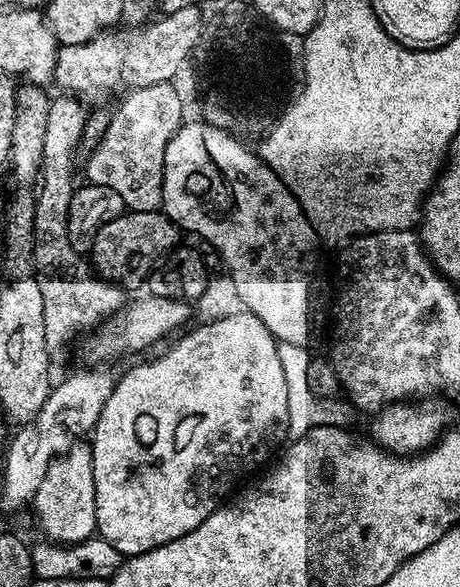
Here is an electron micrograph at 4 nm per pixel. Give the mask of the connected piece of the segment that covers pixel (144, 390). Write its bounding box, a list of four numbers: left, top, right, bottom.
[90,312,289,556]

